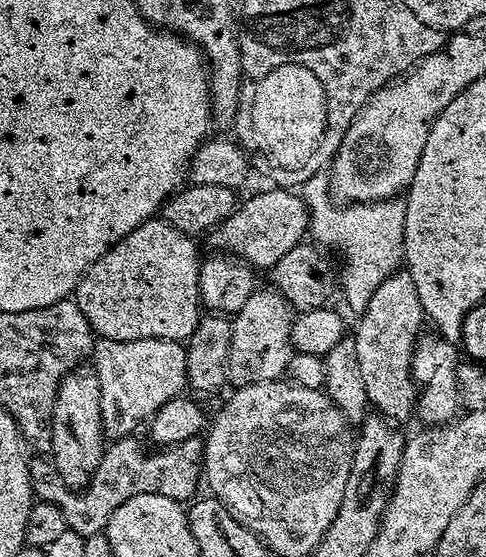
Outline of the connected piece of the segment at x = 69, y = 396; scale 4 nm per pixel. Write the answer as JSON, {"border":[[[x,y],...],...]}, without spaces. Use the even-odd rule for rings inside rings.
{"border":[[[91,370],[67,373],[59,383],[59,393],[51,408],[51,454],[50,459],[62,483],[72,490],[82,490],[91,482],[95,467],[104,452],[104,432],[101,416],[101,390],[98,379]]]}

